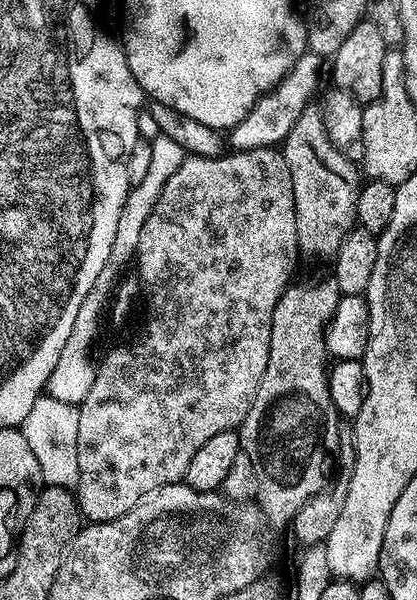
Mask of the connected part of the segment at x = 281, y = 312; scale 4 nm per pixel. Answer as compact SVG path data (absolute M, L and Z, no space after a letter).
M326 279L313 281L310 285L290 283L283 291L279 303L275 303L275 315L271 315L271 347L267 355L267 371L263 371L263 379L259 379L259 391L255 391L251 411L247 411L239 426L241 452L247 454L255 466L255 503L260 508L265 505L262 513L269 509L269 505L298 505L301 508L307 499L326 488L329 456L337 449L339 414L329 398L323 330L333 317L342 296L337 282Z

